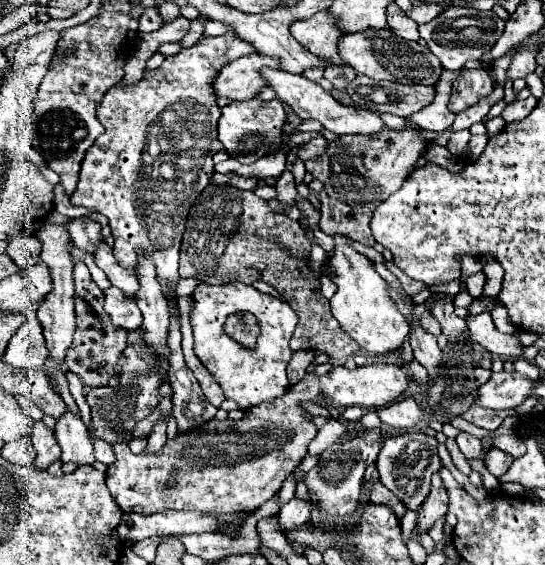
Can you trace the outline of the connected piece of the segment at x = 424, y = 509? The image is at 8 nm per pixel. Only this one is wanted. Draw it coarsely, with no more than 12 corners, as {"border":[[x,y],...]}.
{"border":[[433,474],[431,494],[419,510],[417,524],[427,532],[447,514],[441,476]]}

